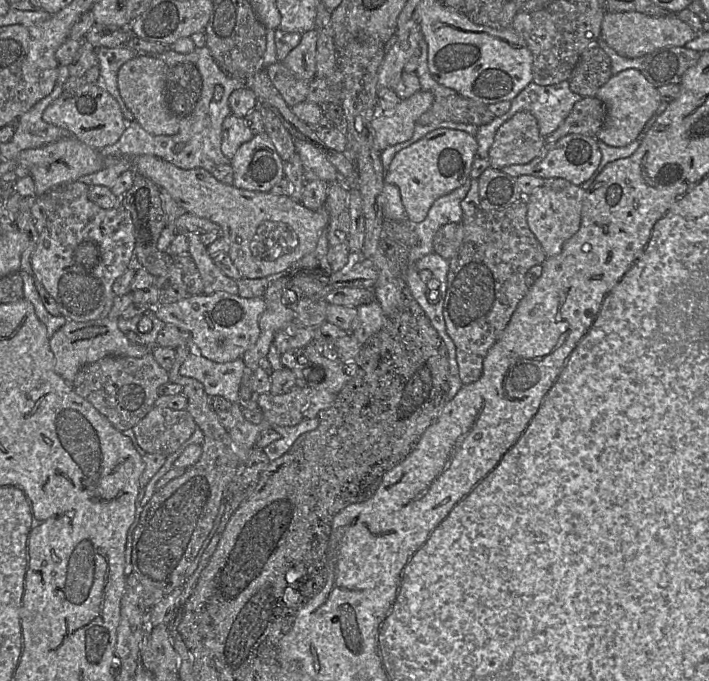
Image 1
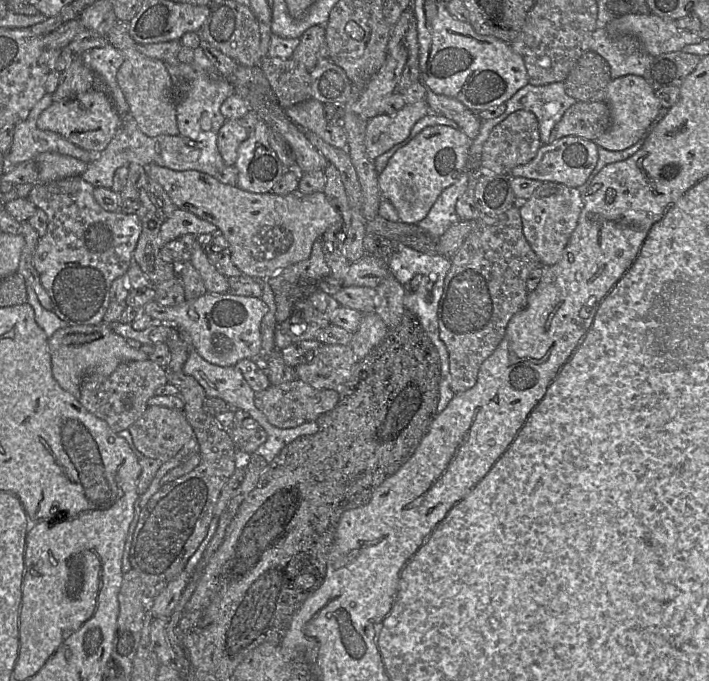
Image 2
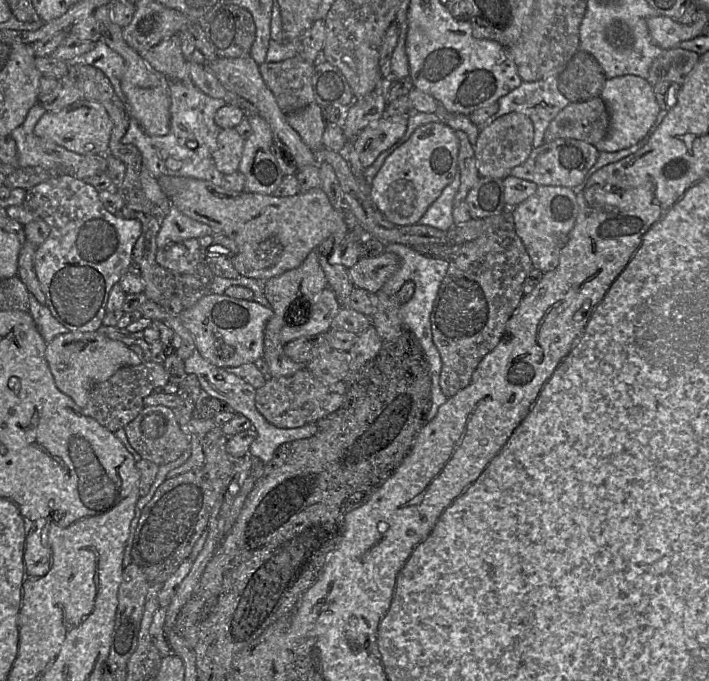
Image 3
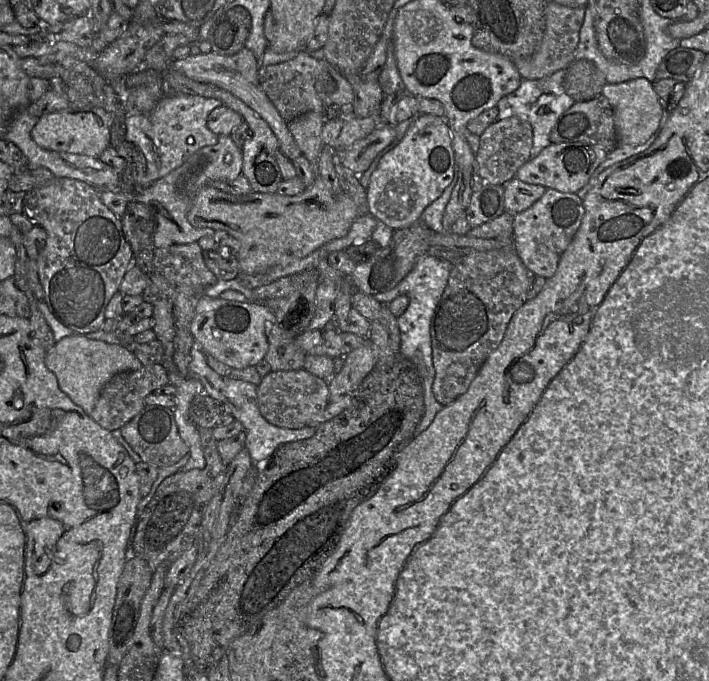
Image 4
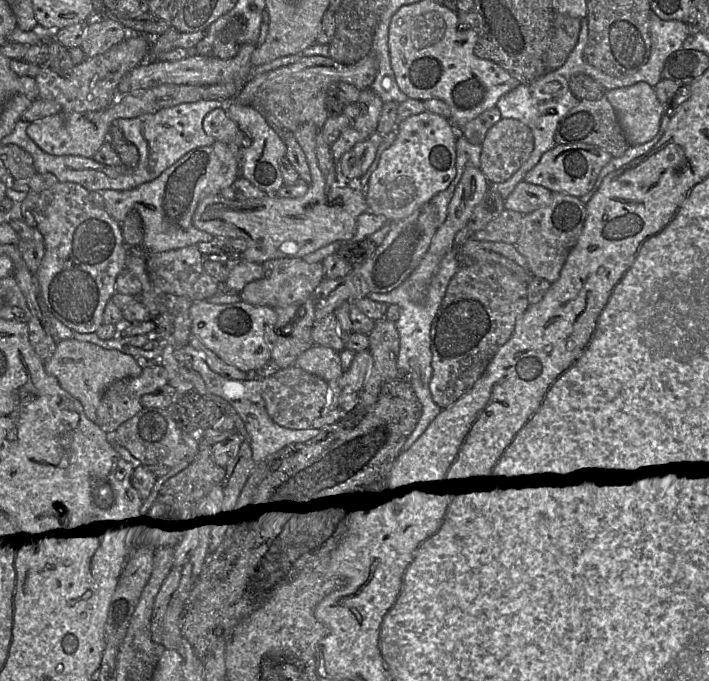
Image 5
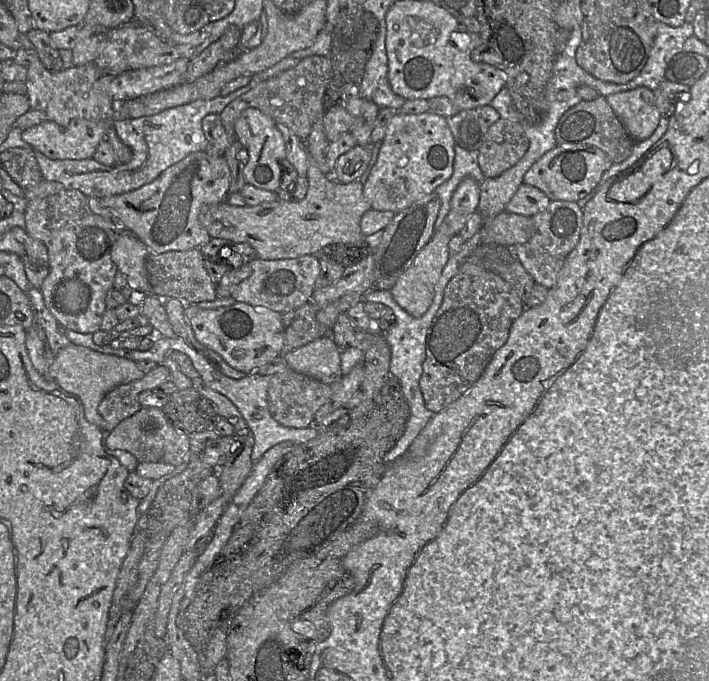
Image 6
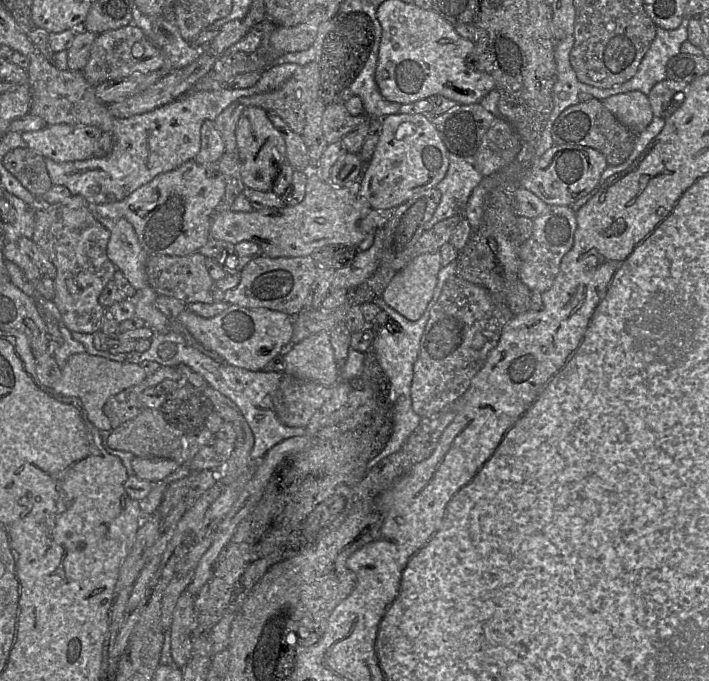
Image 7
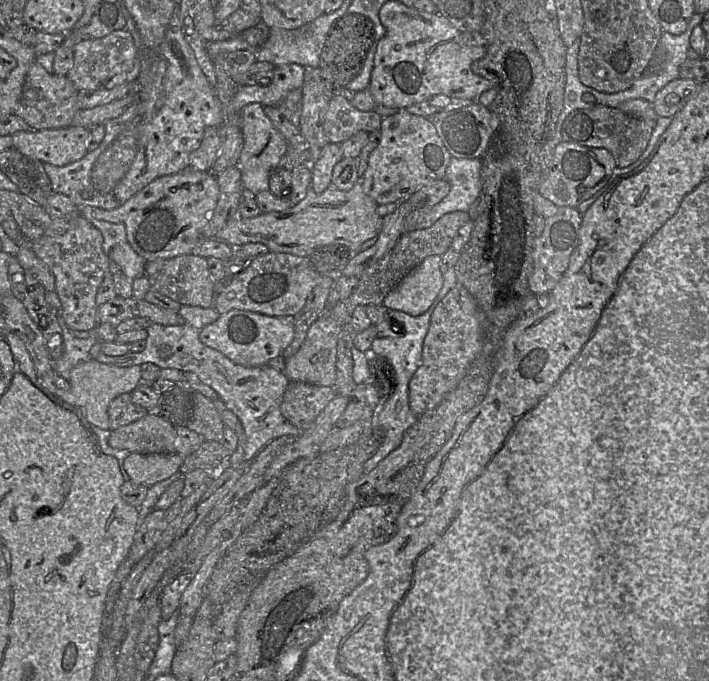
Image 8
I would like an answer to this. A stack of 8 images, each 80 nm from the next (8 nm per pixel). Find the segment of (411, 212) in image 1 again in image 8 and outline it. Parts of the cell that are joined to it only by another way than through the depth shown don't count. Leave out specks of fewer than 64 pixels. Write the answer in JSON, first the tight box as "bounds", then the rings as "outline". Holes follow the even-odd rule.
{"bounds":[361,110,450,205],"outline":[[[399,110],[382,118],[380,141],[361,178],[363,190],[378,205],[408,200],[422,186],[444,179],[450,159],[433,123],[424,116]]]}

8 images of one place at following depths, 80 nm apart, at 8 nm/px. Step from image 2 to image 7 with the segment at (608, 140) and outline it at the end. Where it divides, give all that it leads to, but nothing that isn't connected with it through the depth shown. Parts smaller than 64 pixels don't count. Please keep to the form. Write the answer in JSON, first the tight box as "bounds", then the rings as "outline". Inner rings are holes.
{"bounds":[604,91,654,132],"outline":[[[640,91],[617,94],[604,100],[616,118],[634,132],[644,131],[654,118],[648,96]]]}

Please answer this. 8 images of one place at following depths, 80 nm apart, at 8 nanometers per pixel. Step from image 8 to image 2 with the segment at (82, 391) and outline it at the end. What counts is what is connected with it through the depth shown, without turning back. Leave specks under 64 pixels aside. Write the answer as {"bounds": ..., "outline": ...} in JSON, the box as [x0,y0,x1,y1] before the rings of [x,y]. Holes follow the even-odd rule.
{"bounds":[49,324,149,401],"outline":[[[109,324],[70,326],[56,331],[49,338],[52,374],[59,386],[78,401],[83,378],[91,374],[108,376],[124,362],[145,361],[149,355],[128,345],[127,340],[116,334]]]}

